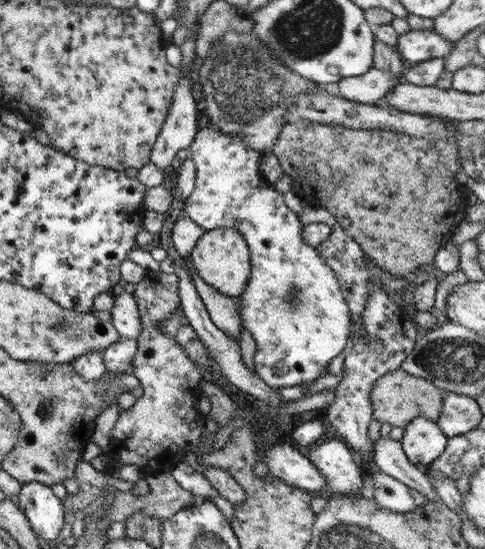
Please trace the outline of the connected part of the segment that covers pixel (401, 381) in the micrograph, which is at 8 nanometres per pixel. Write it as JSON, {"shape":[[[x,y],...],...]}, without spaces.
{"shape":[[[401,369],[385,373],[377,378],[371,386],[369,401],[371,401],[371,418],[391,426],[404,427],[412,418],[423,417],[435,421],[441,410],[441,400],[447,392],[439,390],[433,383],[415,377]]]}

